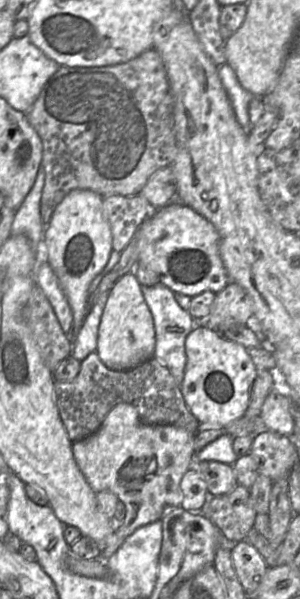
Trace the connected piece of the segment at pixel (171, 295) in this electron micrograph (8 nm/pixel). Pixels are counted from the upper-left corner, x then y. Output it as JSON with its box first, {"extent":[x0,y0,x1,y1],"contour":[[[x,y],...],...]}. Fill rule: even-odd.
{"extent":[141,282,194,385],"contour":[[[162,282],[152,286],[141,286],[141,288],[154,320],[156,336],[154,356],[168,367],[176,382],[181,385],[187,360],[185,341],[194,329],[193,317],[189,311],[179,305],[175,298],[175,292]]]}

